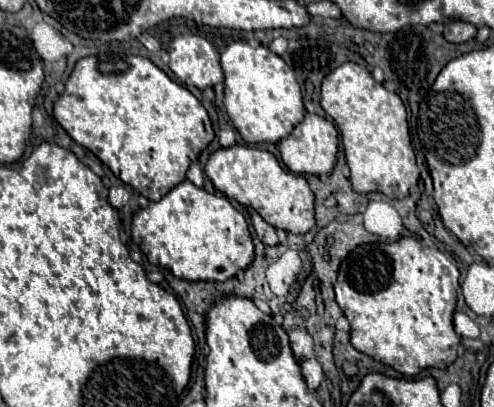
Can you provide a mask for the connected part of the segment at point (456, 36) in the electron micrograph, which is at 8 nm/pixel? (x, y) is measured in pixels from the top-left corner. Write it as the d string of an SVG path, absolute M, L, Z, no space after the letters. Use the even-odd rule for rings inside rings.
M447 22L445 24L445 30L443 30L443 38L449 40L449 42L467 42L471 38L475 38L475 32L477 28L473 24L467 24L467 22Z

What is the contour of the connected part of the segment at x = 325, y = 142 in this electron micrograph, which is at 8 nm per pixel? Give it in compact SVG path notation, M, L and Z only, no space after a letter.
M305 114L303 124L295 126L293 134L285 140L279 142L279 152L285 162L285 166L293 174L313 174L313 176L329 176L337 164L337 150L339 150L339 140L337 140L337 130L335 126L317 114Z

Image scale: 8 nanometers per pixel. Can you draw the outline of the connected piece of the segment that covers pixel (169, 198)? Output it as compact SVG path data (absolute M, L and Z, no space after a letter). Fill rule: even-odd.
M189 180L175 186L159 202L151 202L145 210L135 212L131 224L131 238L143 250L151 264L167 268L175 278L189 282L225 282L233 278L239 270L245 270L255 256L255 246L245 216L235 210L235 206L225 196L209 194L203 188L191 184Z

